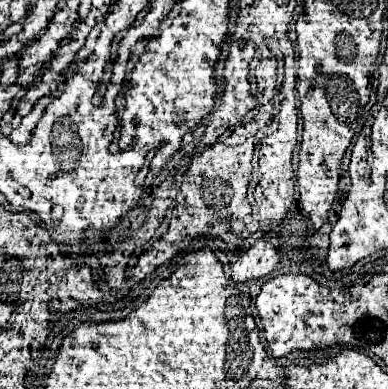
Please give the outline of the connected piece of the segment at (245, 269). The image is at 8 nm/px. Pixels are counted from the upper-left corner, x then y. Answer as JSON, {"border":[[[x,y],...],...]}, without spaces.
{"border":[[[255,241],[249,249],[243,249],[231,267],[235,281],[253,281],[271,275],[277,269],[279,251],[269,241]]]}

